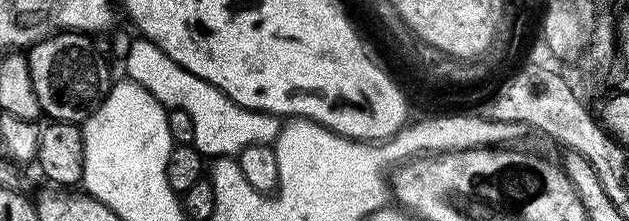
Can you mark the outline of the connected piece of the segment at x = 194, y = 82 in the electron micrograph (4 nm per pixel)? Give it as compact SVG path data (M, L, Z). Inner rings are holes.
M137 36L130 43L130 51L122 59L127 80L137 81L165 109L171 111L181 109L190 115L194 123L194 139L192 145L197 152L208 159L218 157L235 158L246 147L251 145L272 145L280 133L281 118L275 113L263 113L242 107L234 103L218 87L214 87L206 79L198 79L181 65L176 65L162 47L142 36Z

